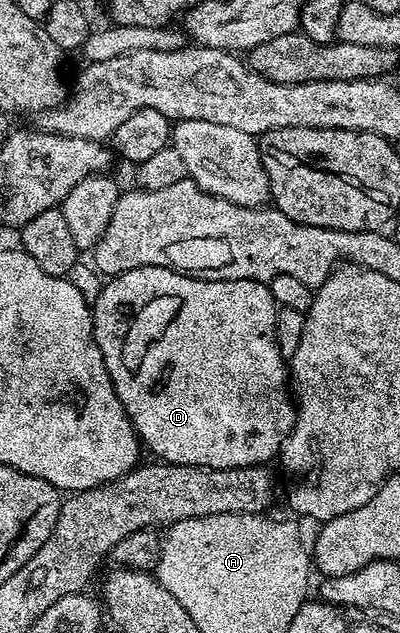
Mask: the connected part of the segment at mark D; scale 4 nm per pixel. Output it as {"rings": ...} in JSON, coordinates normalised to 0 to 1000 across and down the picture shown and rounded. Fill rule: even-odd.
{"rings":[[[338,422],[338,428],[303,431],[270,439],[255,449],[253,464],[230,477],[233,528],[258,555],[258,573],[278,589],[278,605],[288,611],[295,630],[318,649],[333,679],[360,708],[385,716],[385,724],[433,735],[505,735],[520,741],[585,741],[663,735],[703,714],[703,703],[733,678],[743,660],[735,629],[725,616],[703,603],[703,588],[718,583],[715,566],[705,564],[683,534],[683,512],[693,488],[670,449],[658,444],[568,444],[560,441],[505,441],[493,434],[435,431],[408,422]]]}

